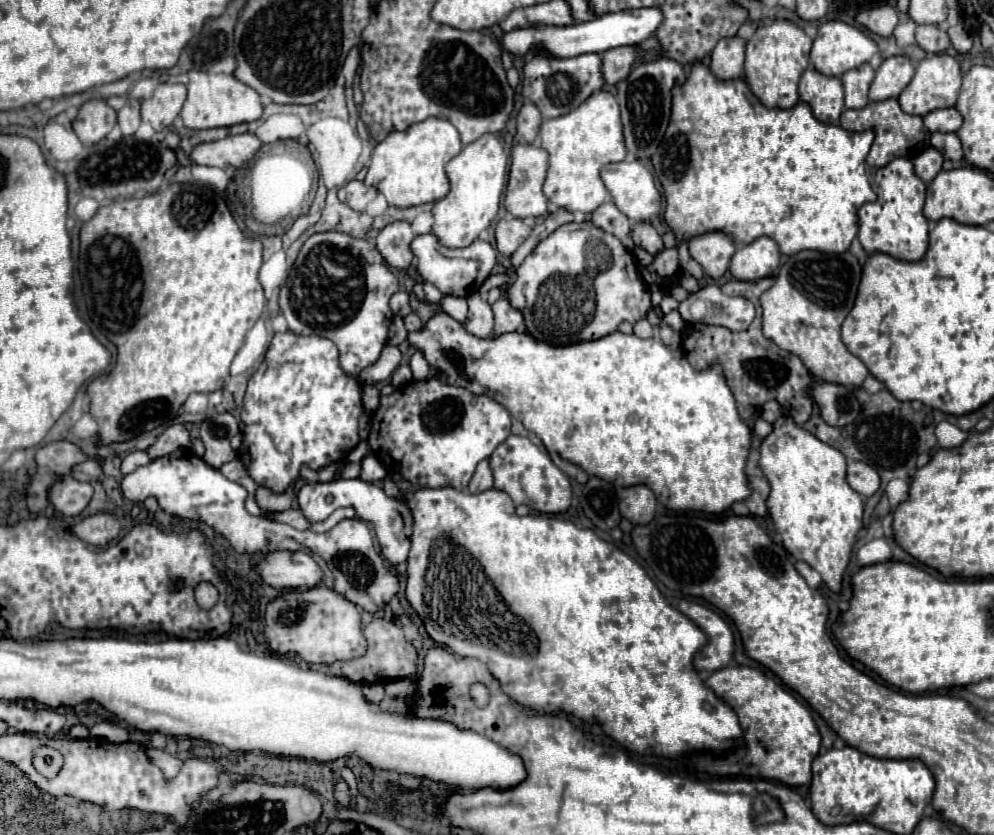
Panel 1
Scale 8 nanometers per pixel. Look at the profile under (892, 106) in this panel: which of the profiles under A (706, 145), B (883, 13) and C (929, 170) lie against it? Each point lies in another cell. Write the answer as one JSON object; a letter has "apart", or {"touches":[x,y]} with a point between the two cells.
{"A":{"touches":[862,131]},"B":"apart","C":{"touches":[919,152]}}

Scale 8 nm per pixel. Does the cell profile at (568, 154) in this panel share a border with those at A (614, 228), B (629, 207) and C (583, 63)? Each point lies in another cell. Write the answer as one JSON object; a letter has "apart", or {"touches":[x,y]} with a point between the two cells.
{"A":{"touches":[598,207]},"B":{"touches":[601,178]},"C":{"touches":[574,107]}}

